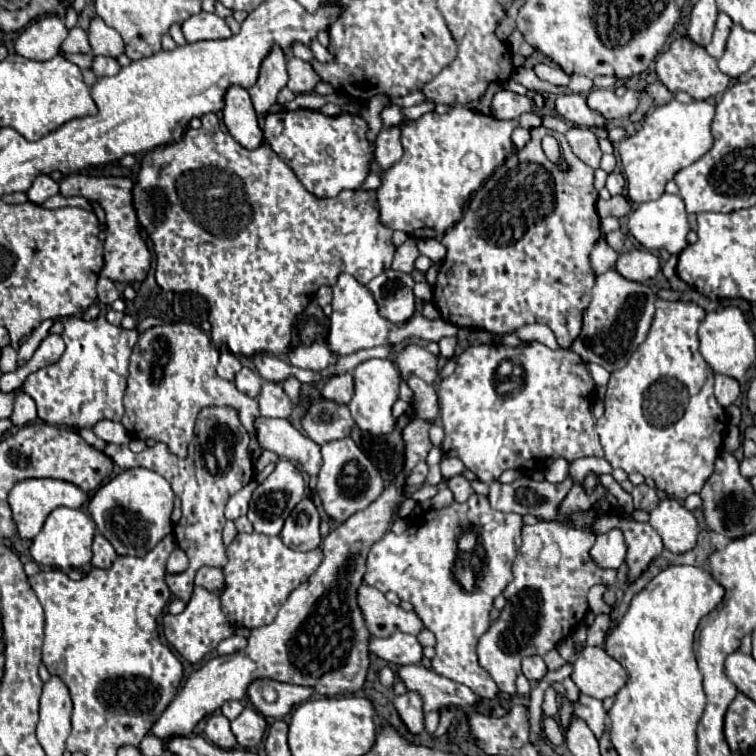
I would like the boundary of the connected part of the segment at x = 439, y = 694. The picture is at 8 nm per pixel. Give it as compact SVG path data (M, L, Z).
M421 665L401 667L399 677L407 685L409 691L421 693L425 713L447 707L447 705L459 707L459 709L471 709L473 705L481 703L481 697L477 693L473 693L469 687L455 683Z

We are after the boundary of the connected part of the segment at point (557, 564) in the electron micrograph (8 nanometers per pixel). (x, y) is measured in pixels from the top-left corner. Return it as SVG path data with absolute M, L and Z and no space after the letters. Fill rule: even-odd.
M569 521L523 525L523 543L513 563L513 581L503 591L507 605L477 645L481 667L493 677L501 693L515 695L515 679L521 673L523 657L543 657L571 633L577 623L577 613L589 611L589 587L595 583L609 587L615 581L617 571L599 567L589 555L593 541L595 533L589 527L577 529Z

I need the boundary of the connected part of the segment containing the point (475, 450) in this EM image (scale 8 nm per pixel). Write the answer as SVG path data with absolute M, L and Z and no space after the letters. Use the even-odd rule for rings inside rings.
M531 341L519 347L471 345L459 355L455 373L441 379L437 389L441 421L445 429L443 453L461 459L465 467L471 469L485 483L497 479L505 469L543 469L559 457L567 459L569 463L589 455L603 457L603 449L595 433L597 419L591 415L593 391L595 383L591 379L587 363L571 349L553 351L539 341ZM503 359L511 359L513 363L523 367L523 377L519 379L519 383L513 383L513 379L497 375L497 365Z

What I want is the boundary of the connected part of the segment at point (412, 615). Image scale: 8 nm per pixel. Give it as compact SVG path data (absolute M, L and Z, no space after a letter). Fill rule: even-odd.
M369 585L359 587L357 605L373 637L389 637L395 631L417 635L423 629L415 611L403 611L401 607L391 605L379 589Z

